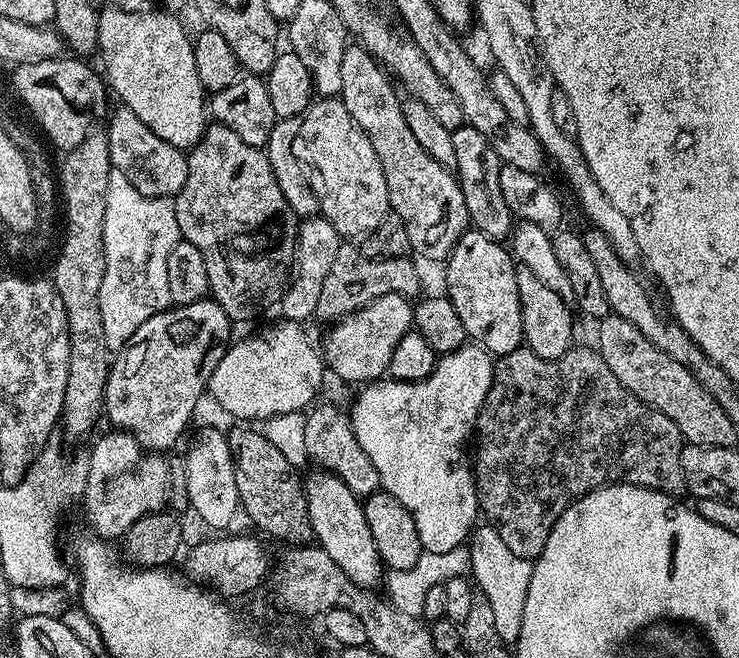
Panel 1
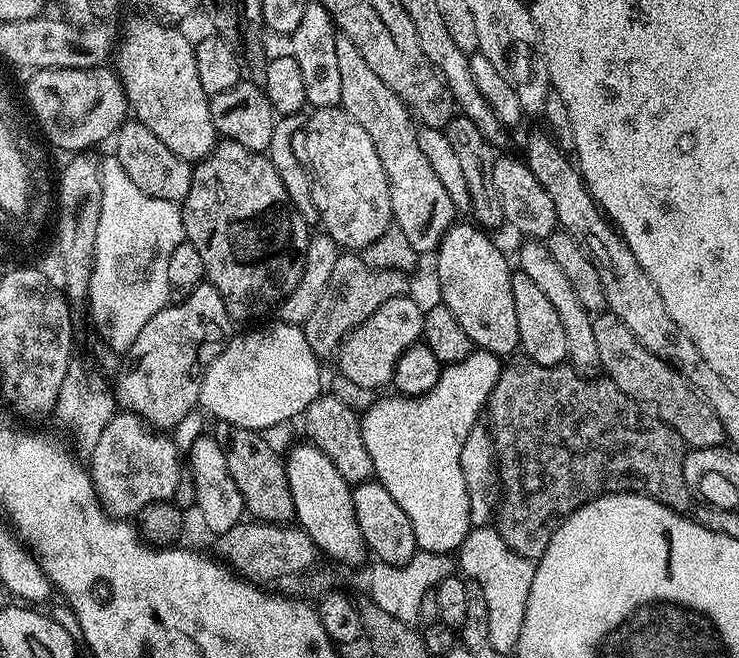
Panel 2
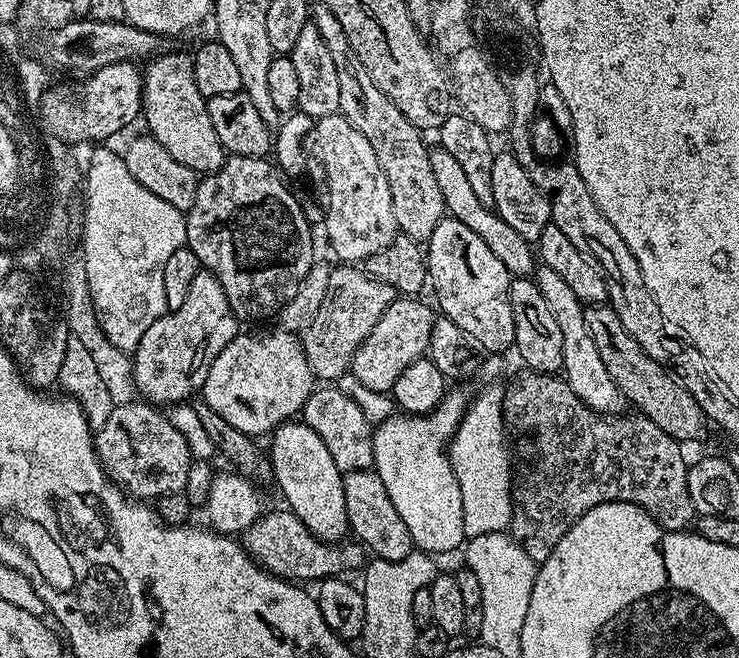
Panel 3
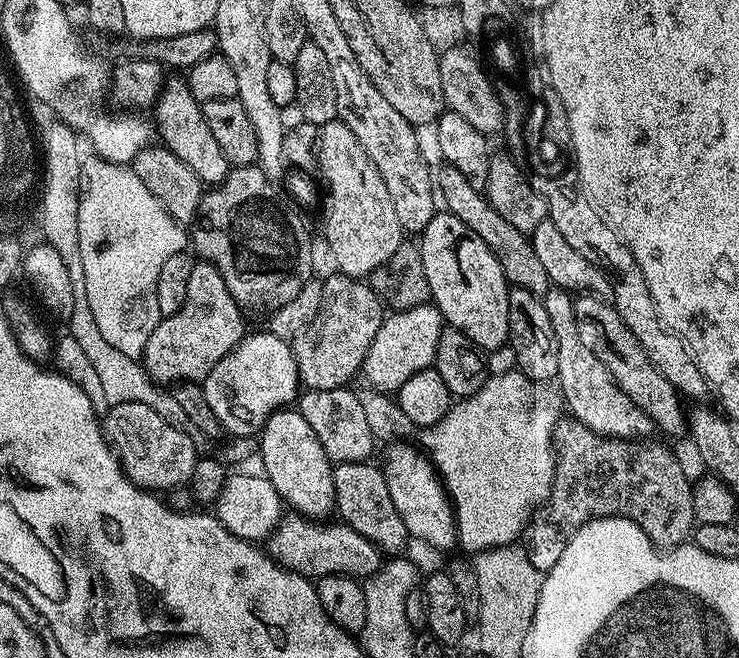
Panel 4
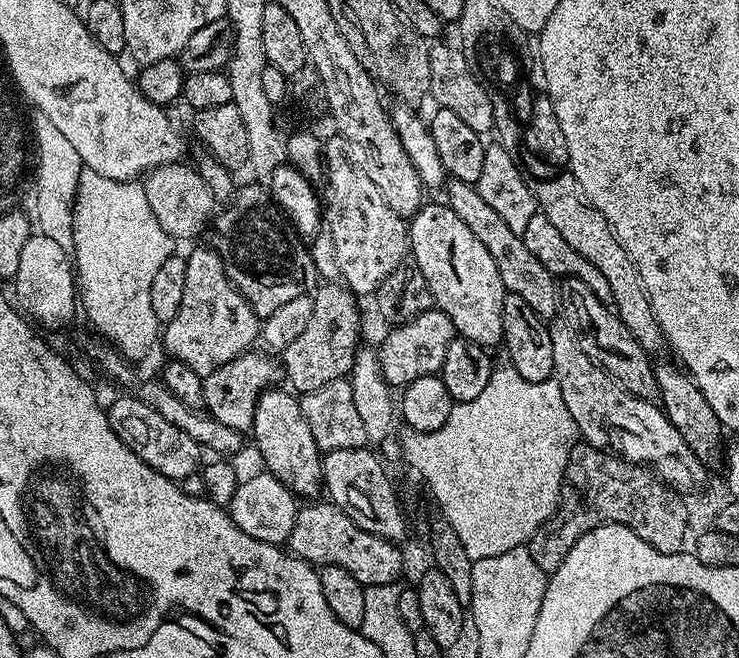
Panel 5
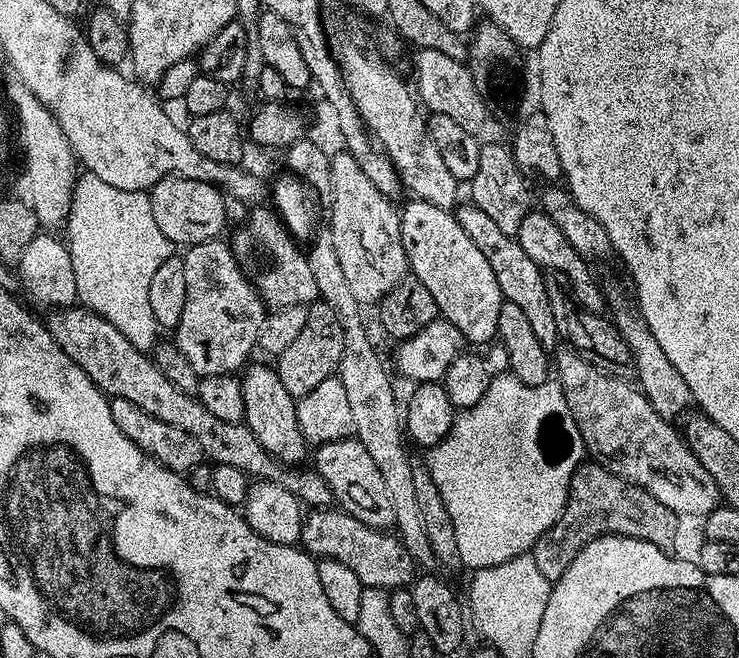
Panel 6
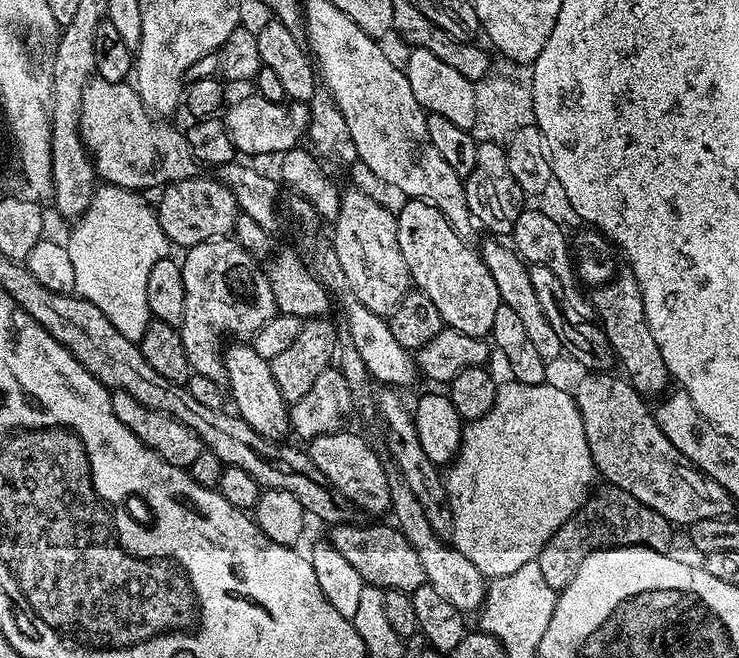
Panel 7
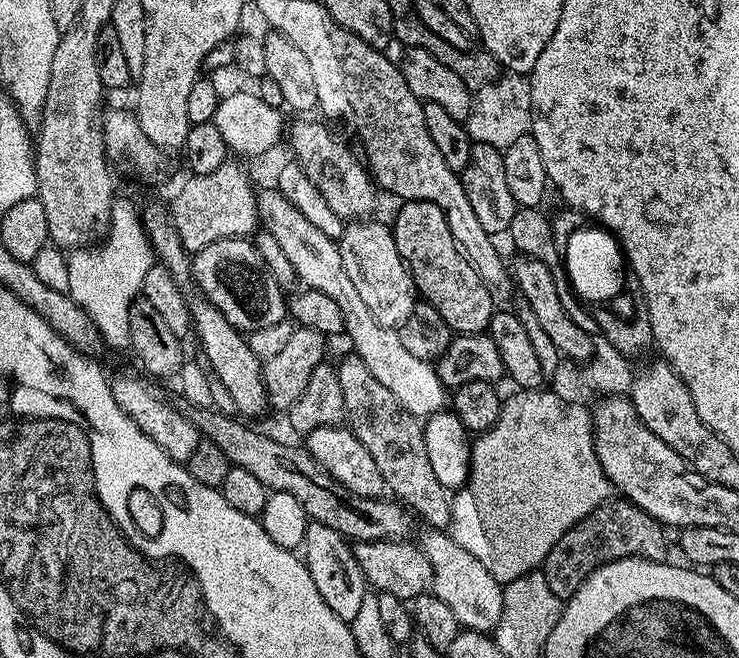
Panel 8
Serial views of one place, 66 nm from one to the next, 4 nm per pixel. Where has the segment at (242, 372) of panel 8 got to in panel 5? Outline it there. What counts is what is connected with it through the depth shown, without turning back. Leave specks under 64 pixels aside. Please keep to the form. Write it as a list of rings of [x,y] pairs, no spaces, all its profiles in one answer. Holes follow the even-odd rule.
[[[269,387],[257,398],[250,436],[256,439],[256,448],[264,459],[266,472],[282,484],[288,485],[297,497],[316,498],[324,483],[322,453],[310,434],[310,425],[302,414],[299,399],[291,391]]]

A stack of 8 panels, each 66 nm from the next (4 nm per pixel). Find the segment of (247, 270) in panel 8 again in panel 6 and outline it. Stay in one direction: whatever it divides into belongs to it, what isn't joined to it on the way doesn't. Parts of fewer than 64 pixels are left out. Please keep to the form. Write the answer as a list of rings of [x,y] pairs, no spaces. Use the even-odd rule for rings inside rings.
[[[217,238],[214,240],[207,240],[201,244],[191,245],[187,249],[188,253],[183,253],[182,259],[184,261],[184,269],[186,270],[186,306],[182,310],[182,318],[178,322],[178,326],[174,329],[174,342],[182,350],[182,354],[186,354],[186,358],[190,361],[190,366],[194,366],[197,377],[210,376],[210,375],[233,375],[239,373],[241,369],[249,363],[250,357],[248,355],[253,351],[257,351],[260,343],[260,331],[264,325],[264,317],[266,315],[266,309],[264,306],[264,300],[258,294],[258,290],[255,286],[249,282],[244,276],[244,271],[238,266],[236,261],[236,255],[233,254],[231,247],[227,243],[223,244],[223,239]]]

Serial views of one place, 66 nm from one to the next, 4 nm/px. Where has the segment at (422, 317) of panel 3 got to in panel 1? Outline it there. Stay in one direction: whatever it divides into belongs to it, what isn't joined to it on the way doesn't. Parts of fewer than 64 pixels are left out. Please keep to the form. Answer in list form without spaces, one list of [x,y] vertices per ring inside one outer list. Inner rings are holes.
[[[391,292],[382,298],[371,300],[365,308],[360,308],[357,312],[351,312],[349,316],[343,316],[341,320],[335,321],[329,327],[332,329],[324,340],[324,346],[322,345],[322,356],[326,361],[327,371],[331,375],[333,372],[338,379],[345,380],[348,384],[356,384],[355,386],[363,386],[373,380],[381,379],[387,373],[390,362],[394,358],[394,349],[398,347],[398,342],[402,342],[407,332],[413,331],[412,309],[413,305],[409,297]]]

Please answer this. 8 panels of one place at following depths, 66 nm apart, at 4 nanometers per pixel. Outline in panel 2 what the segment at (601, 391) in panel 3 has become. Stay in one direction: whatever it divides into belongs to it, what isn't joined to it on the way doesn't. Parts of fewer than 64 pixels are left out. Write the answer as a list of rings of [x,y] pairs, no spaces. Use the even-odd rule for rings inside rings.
[[[531,238],[525,239],[523,243],[524,245],[520,248],[519,271],[525,272],[554,305],[554,310],[557,311],[558,318],[562,321],[562,330],[566,333],[566,350],[571,367],[577,370],[588,370],[584,368],[592,367],[595,369],[600,359],[598,358],[598,346],[594,343],[593,313],[588,312],[586,306],[582,306],[582,301],[574,294],[574,289],[571,288],[565,272],[559,268],[558,262],[554,262],[554,258],[550,258],[547,243]]]

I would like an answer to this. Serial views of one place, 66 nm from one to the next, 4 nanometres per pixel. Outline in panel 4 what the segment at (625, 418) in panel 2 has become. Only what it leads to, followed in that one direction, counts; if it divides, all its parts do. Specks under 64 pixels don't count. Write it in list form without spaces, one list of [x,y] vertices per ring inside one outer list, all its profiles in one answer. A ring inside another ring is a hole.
[[[573,418],[561,419],[556,426],[554,451],[556,453],[556,479],[554,491],[528,521],[522,533],[522,546],[534,562],[539,572],[546,573],[558,562],[566,542],[587,520],[597,520],[599,516],[625,516],[630,518],[650,538],[650,542],[661,550],[677,548],[693,535],[697,523],[692,497],[693,481],[684,477],[684,468],[676,461],[676,456],[660,444],[644,442],[633,446],[629,441],[617,440],[611,436],[600,436],[582,422]]]

